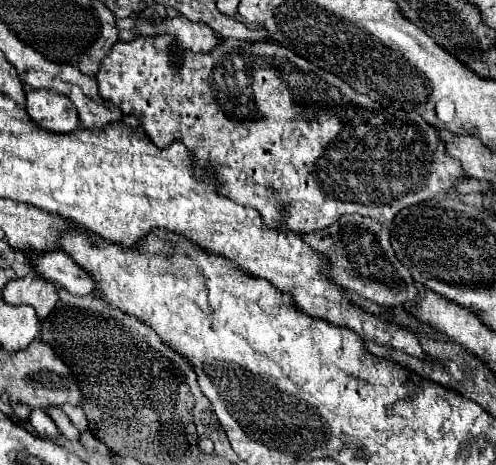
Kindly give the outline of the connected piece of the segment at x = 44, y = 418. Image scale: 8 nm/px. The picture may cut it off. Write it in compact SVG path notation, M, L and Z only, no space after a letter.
M33 409L31 415L29 415L29 423L45 439L57 439L57 435L59 435L59 429L57 429L55 421L43 409Z

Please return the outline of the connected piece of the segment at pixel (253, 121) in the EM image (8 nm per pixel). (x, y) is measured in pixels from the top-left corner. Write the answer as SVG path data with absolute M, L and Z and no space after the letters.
M173 35L137 37L129 43L115 43L113 53L109 53L101 61L99 73L95 75L95 79L99 81L99 95L105 101L113 101L125 115L137 117L141 129L157 147L167 147L173 141L187 145L187 149L191 151L191 157L193 157L193 177L195 179L205 179L205 177L215 179L217 191L221 191L219 195L225 195L225 197L233 199L235 203L241 203L243 207L257 209L261 213L265 225L271 229L297 231L297 233L319 231L349 213L359 213L359 215L371 217L379 223L393 223L395 215L401 209L405 209L409 205L417 205L417 203L433 199L433 197L445 197L447 193L451 193L451 187L455 183L463 181L463 179L457 179L457 175L461 175L461 167L457 167L457 163L453 163L453 159L449 159L447 155L441 155L441 147L437 147L437 131L431 125L427 125L421 119L421 115L395 111L395 109L383 109L379 103L373 103L367 95L353 91L345 81L337 79L329 71L321 71L321 67L309 63L307 59L295 55L293 51L289 51L281 45L225 39L225 43L217 51L209 51L209 53L181 51L181 57L173 59L173 55L169 51L169 43L171 43L171 51L173 51L175 49Z

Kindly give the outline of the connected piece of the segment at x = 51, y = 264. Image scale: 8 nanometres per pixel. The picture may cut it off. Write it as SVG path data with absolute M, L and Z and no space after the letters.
M63 251L33 257L33 269L73 295L97 295L97 283Z

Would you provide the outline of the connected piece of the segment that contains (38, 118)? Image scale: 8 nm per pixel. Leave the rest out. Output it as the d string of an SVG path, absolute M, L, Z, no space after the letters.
M27 89L25 99L25 111L39 127L55 133L69 133L79 127L77 111L65 95L45 89Z

